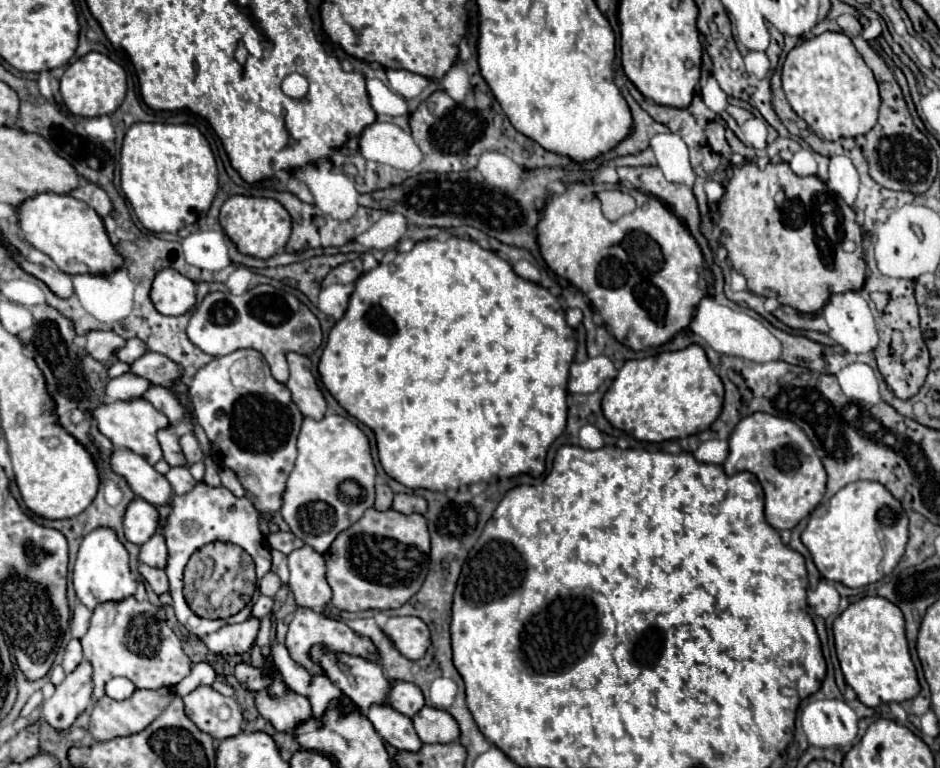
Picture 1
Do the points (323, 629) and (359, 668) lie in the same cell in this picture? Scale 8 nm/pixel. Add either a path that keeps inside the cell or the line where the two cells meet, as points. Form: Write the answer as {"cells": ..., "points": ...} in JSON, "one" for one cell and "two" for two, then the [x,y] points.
{"cells":"two","points":[[312,658],[309,650],[314,645],[322,645],[324,649],[329,649],[334,653],[347,653],[366,658],[367,660],[377,660]]}

